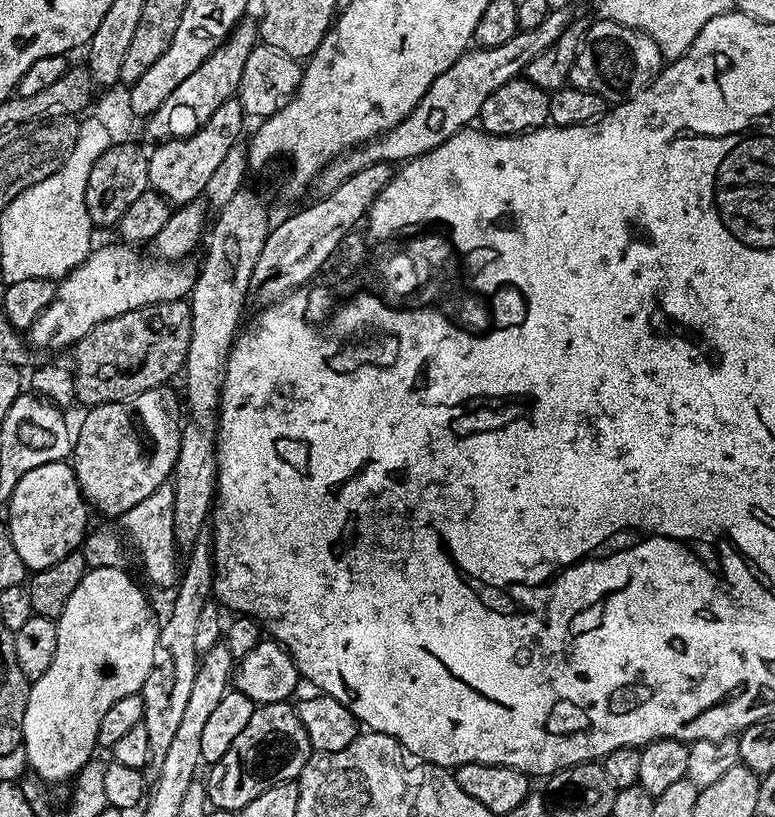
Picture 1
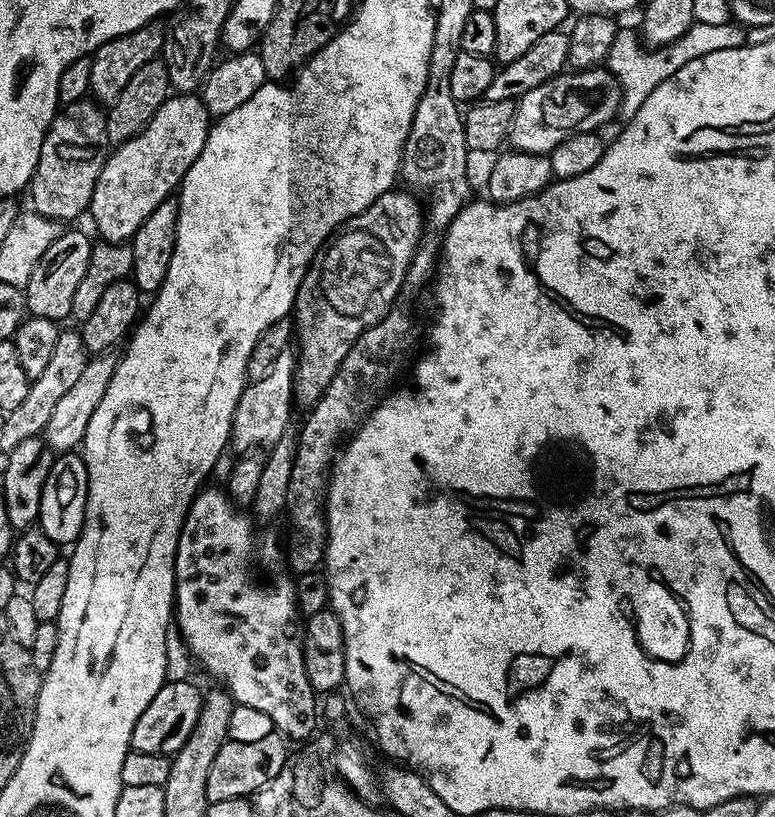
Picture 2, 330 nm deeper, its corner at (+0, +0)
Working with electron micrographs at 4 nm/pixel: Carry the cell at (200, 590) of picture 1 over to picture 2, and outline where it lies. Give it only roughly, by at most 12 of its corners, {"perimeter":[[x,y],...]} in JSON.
{"perimeter":[[297,353],[245,383],[232,419],[237,453],[267,450],[289,431]]}

